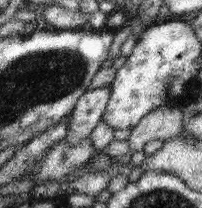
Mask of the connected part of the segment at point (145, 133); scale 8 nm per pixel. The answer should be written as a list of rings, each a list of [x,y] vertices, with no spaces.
[[[168,105],[150,113],[141,123],[132,128],[128,137],[132,151],[142,151],[147,143],[155,140],[166,142],[172,137],[181,136],[185,125],[182,125],[182,112],[176,105]]]

